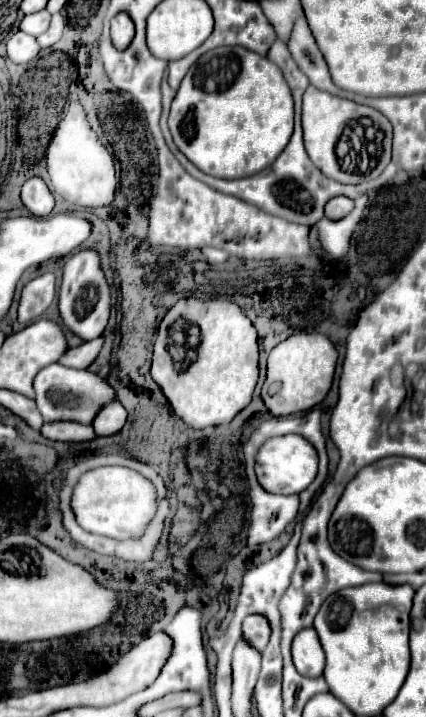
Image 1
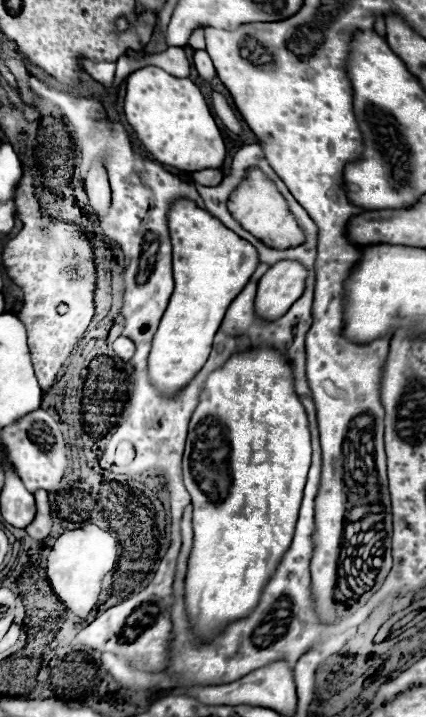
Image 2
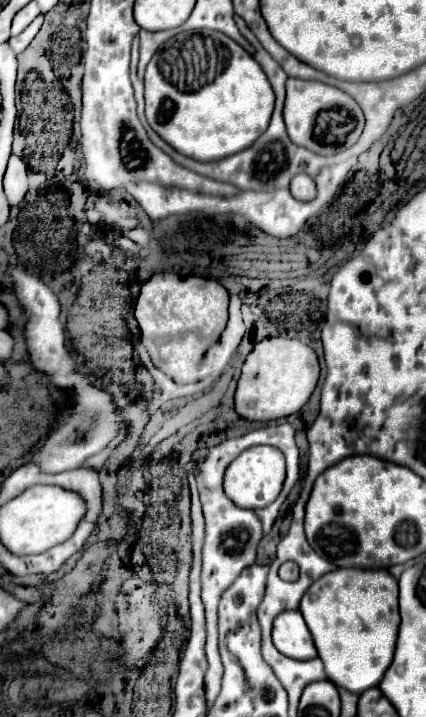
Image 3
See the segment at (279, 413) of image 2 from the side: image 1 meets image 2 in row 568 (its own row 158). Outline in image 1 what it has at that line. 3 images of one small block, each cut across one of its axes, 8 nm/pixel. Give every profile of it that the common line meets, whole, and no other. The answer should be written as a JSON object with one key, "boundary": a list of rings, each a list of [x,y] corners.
{"boundary":[[[238,46],[214,48],[202,54],[194,66],[190,66],[172,100],[168,118],[168,128],[178,150],[182,150],[196,168],[218,178],[252,176],[254,172],[266,168],[266,164],[272,164],[286,148],[292,136],[292,126],[294,102],[280,68],[268,58]]]}

